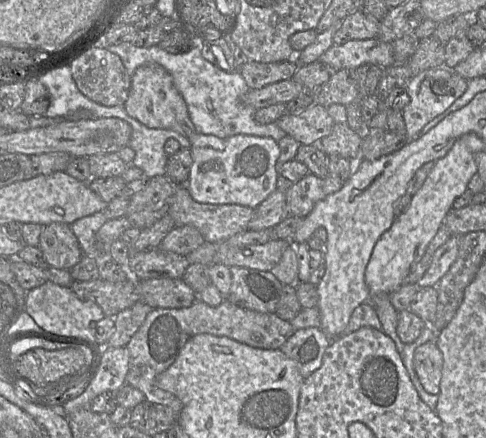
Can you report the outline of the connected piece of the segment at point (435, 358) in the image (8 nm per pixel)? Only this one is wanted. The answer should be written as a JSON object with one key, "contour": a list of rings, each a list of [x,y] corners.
{"contour":[[[428,341],[414,352],[414,369],[424,390],[432,395],[440,393],[443,356],[436,342]]]}

